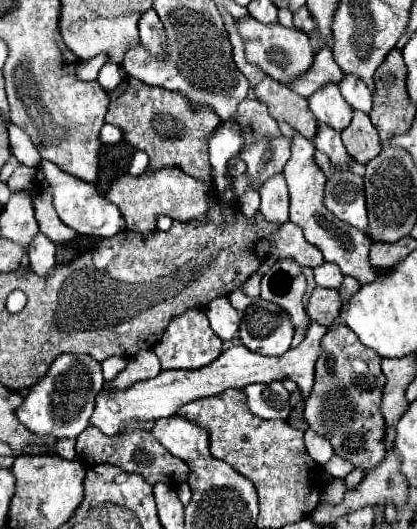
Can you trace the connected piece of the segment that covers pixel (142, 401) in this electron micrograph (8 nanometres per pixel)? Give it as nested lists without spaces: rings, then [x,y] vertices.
[[[311,322],[305,334],[305,340],[297,348],[291,348],[289,352],[285,352],[283,356],[277,356],[277,358],[261,356],[261,354],[249,352],[243,344],[239,344],[239,346],[231,346],[217,360],[197,370],[167,370],[151,380],[133,384],[129,392],[117,392],[117,396],[105,396],[105,392],[101,392],[101,396],[97,396],[95,400],[91,424],[99,428],[103,434],[111,436],[123,432],[125,422],[131,418],[137,418],[139,421],[167,418],[173,416],[181,406],[193,400],[199,400],[205,396],[217,396],[229,388],[241,390],[255,382],[269,384],[273,380],[285,380],[285,378],[297,382],[303,398],[307,398],[313,388],[313,368],[315,368],[317,356],[321,354],[321,338],[325,336],[325,332],[327,332],[325,326]]]

